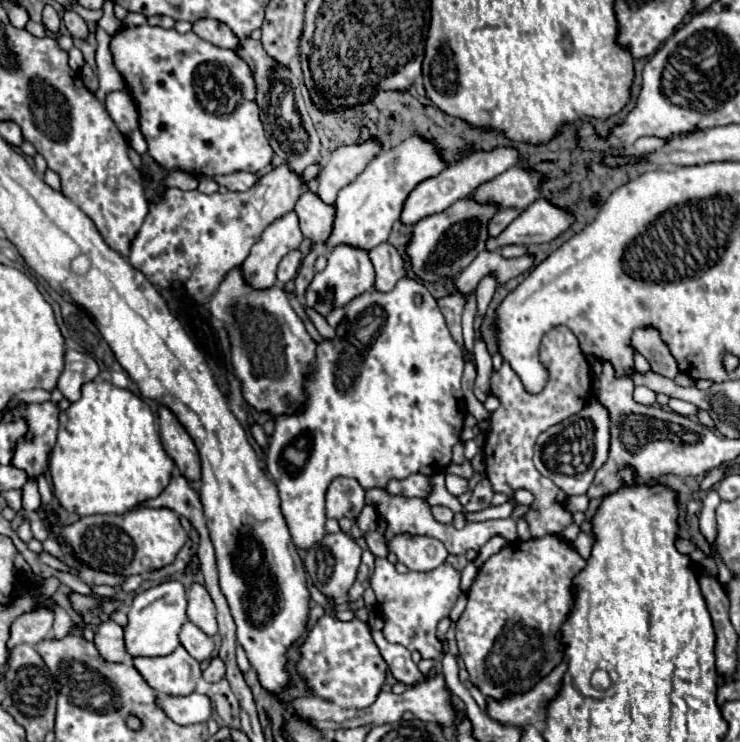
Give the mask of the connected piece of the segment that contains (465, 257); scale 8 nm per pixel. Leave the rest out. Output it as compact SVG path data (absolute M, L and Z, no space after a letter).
M462 198L444 212L422 218L414 226L414 238L408 246L410 270L426 282L442 282L442 278L462 272L482 250L486 250L486 240L490 238L488 224L496 212L500 212L498 204L480 204L474 198Z

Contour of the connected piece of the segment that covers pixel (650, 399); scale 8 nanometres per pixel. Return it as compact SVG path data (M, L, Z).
M638 386L634 390L634 400L640 404L646 404L646 406L652 406L656 402L656 394L652 390L648 390L646 386Z

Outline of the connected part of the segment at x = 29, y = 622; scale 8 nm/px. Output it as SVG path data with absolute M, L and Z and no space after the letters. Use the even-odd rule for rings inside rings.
M36 604L34 610L24 612L22 616L18 616L10 628L10 640L8 640L8 648L14 648L18 644L36 644L44 638L50 636L52 632L52 624L54 624L54 612L44 606L44 604Z

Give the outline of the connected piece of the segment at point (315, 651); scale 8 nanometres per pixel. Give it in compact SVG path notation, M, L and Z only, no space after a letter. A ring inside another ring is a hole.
M324 614L308 632L300 646L300 660L296 662L296 674L310 686L312 694L330 702L336 708L368 708L378 698L386 682L386 662L374 644L370 626L354 616L348 622L336 616Z

